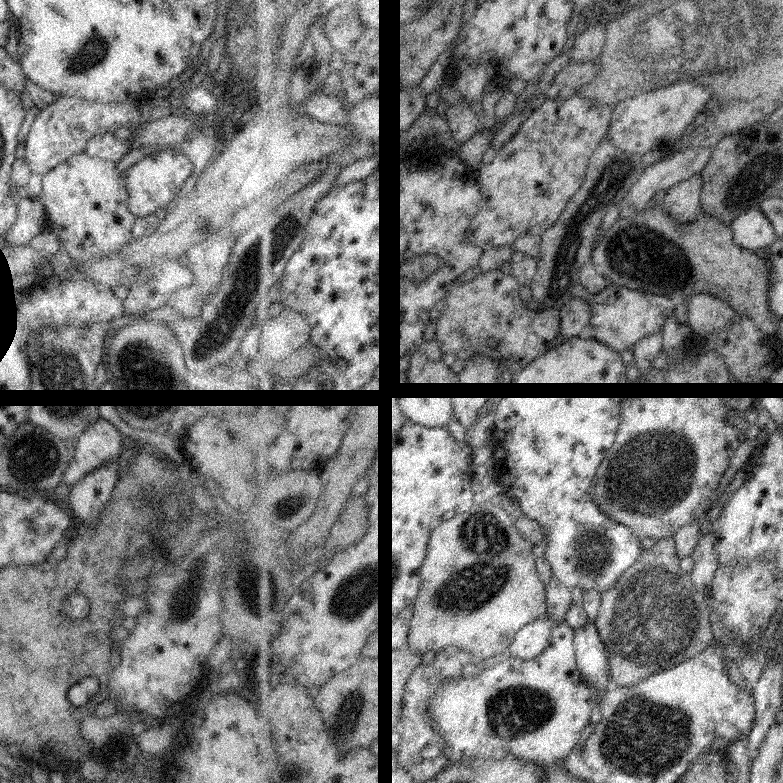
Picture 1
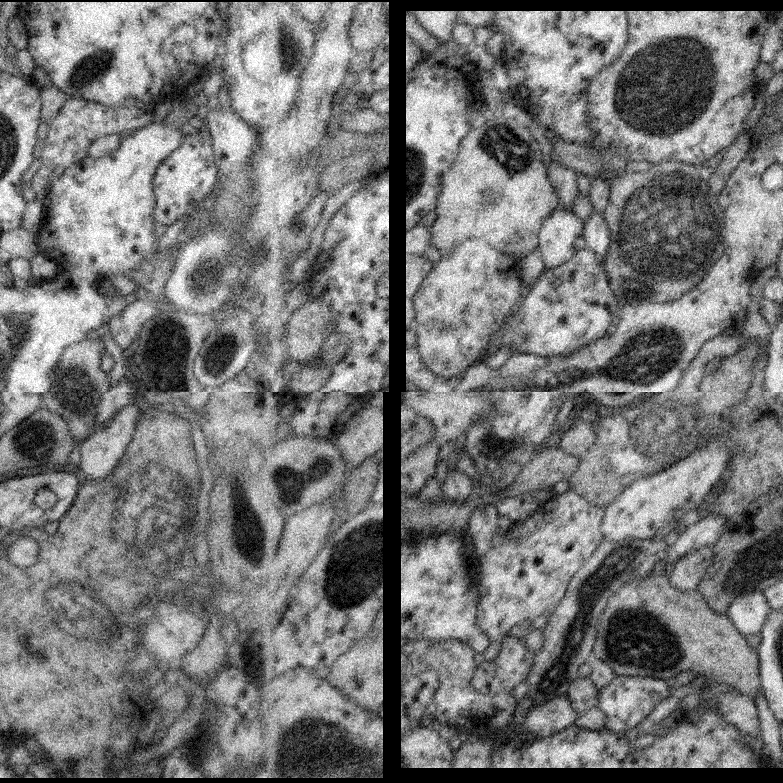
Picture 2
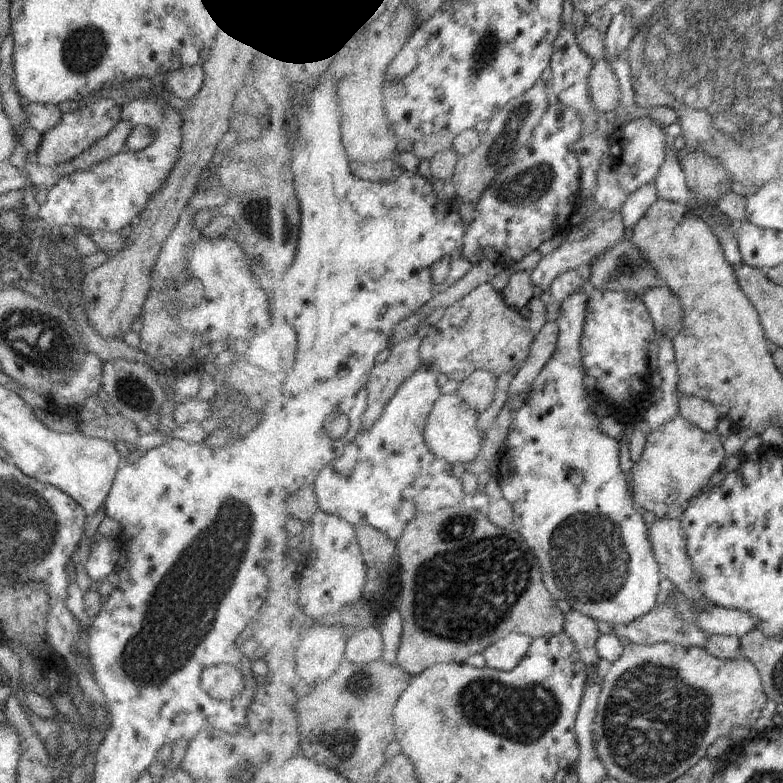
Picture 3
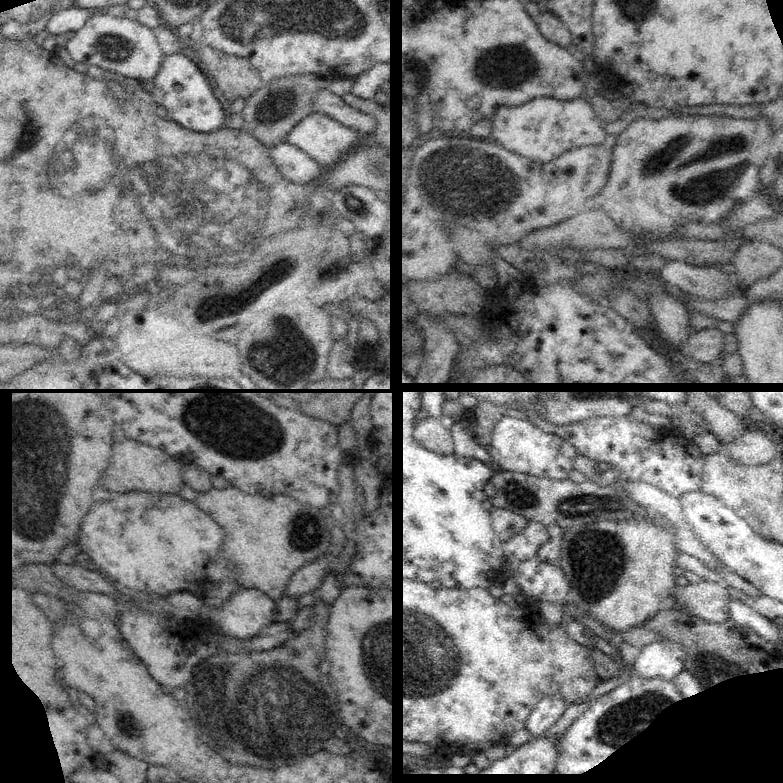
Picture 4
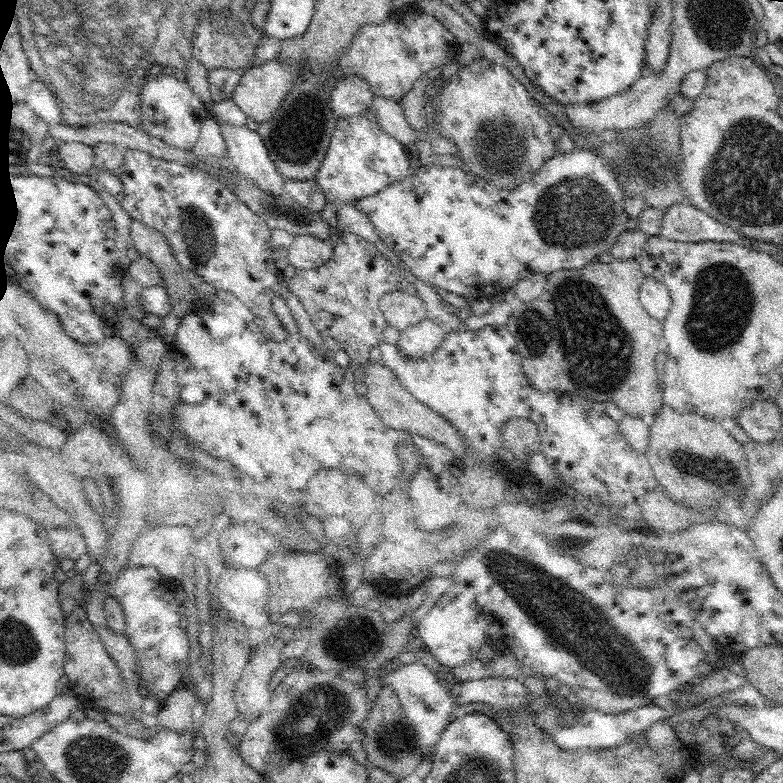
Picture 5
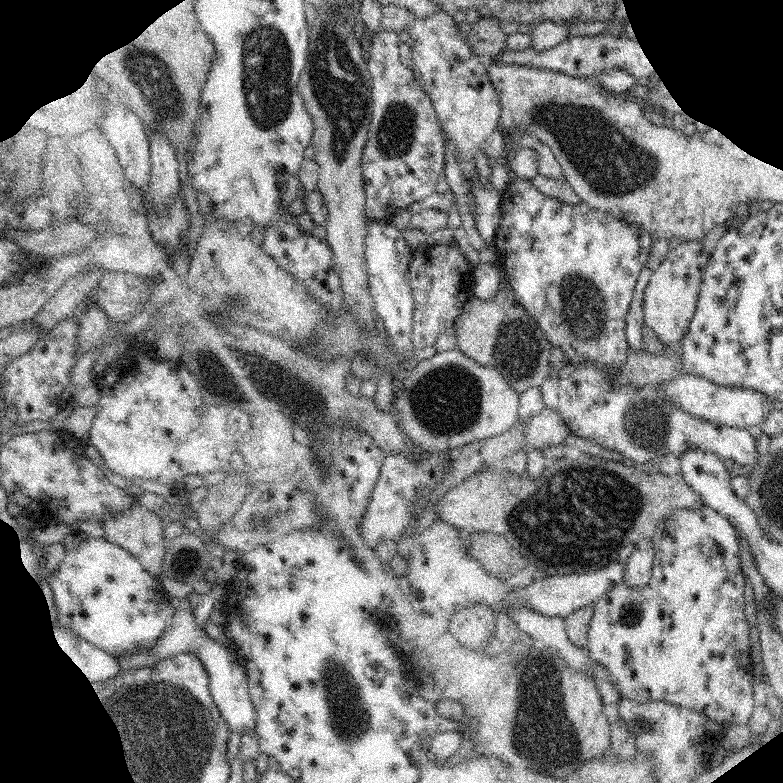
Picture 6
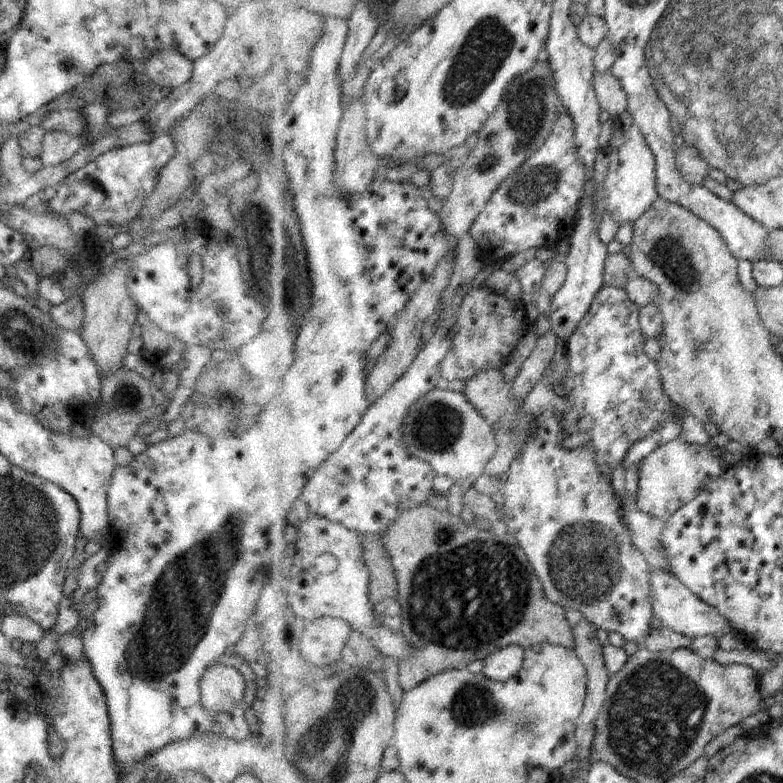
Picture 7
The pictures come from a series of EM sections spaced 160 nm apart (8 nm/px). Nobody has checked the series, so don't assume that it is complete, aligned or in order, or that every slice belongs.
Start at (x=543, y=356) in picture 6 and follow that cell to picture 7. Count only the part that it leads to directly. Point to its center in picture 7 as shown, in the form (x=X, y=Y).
(x=489, y=391)

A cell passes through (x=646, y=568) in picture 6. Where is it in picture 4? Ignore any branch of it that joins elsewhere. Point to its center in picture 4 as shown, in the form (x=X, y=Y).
(x=249, y=614)

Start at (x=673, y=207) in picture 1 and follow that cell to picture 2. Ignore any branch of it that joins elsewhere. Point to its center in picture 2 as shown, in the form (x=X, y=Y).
(x=688, y=572)

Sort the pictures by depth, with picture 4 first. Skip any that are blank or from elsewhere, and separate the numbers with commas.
4, 2, 1, 5, 3, 7, 6

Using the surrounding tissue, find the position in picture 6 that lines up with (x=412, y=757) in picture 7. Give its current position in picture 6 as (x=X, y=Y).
(x=621, y=677)

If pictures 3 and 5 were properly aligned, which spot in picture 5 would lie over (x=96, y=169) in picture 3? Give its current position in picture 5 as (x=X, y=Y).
(x=133, y=656)

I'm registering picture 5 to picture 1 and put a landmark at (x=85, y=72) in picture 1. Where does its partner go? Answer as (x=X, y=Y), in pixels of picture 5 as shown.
(x=39, y=642)

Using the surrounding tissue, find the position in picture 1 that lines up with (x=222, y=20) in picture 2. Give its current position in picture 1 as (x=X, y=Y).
(x=212, y=17)

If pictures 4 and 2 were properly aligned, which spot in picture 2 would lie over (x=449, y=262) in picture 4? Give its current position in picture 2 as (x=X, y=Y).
(x=288, y=311)

